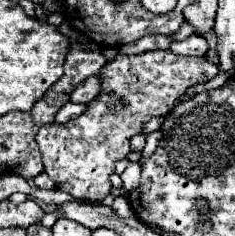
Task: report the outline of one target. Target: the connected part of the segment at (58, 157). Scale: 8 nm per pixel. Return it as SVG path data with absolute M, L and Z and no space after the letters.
M157 49L157 51L147 51L141 55L117 55L113 61L109 61L101 69L101 85L103 91L99 97L95 97L83 115L77 119L71 119L63 125L59 123L49 123L43 125L43 129L37 133L37 143L41 147L43 155L43 165L45 173L55 181L57 189L71 193L79 201L91 201L91 203L101 203L109 193L111 193L111 181L109 175L113 173L113 165L119 159L125 159L125 155L131 151L129 139L137 133L141 133L143 125L153 119L155 115L167 115L171 107L175 105L177 99L181 99L189 87L207 83L219 73L219 67L209 61L207 57L181 57L175 55L169 49Z

